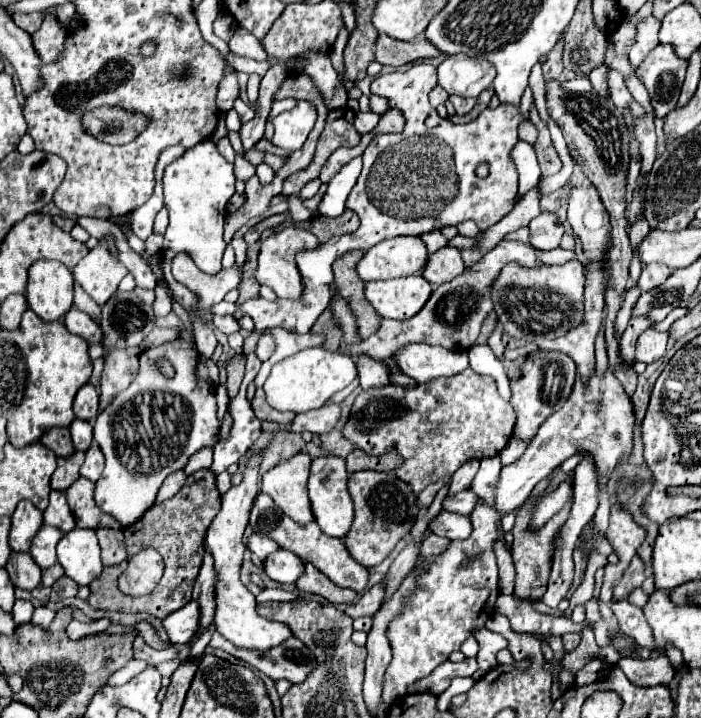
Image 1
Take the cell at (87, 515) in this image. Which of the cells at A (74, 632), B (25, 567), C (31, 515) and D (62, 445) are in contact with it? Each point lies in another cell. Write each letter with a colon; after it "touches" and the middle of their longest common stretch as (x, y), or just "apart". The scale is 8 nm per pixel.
A: apart
B: apart
C: apart
D: apart

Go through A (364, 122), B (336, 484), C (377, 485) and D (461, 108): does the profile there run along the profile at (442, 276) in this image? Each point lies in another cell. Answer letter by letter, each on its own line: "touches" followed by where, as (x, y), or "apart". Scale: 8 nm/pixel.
A: apart
B: apart
C: apart
D: apart

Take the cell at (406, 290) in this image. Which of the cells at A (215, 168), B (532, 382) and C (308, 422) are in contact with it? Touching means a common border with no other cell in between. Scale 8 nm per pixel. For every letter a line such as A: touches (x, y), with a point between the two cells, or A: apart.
A: apart
B: apart
C: apart

